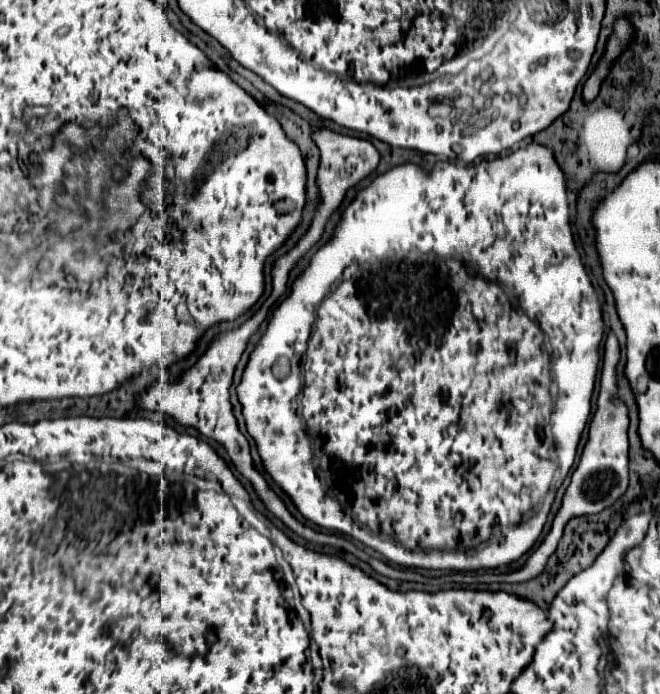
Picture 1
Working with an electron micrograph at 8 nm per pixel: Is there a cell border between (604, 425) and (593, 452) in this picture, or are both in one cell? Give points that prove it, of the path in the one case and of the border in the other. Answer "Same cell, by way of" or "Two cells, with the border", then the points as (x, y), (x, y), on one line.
Same cell, by way of (596, 445)

